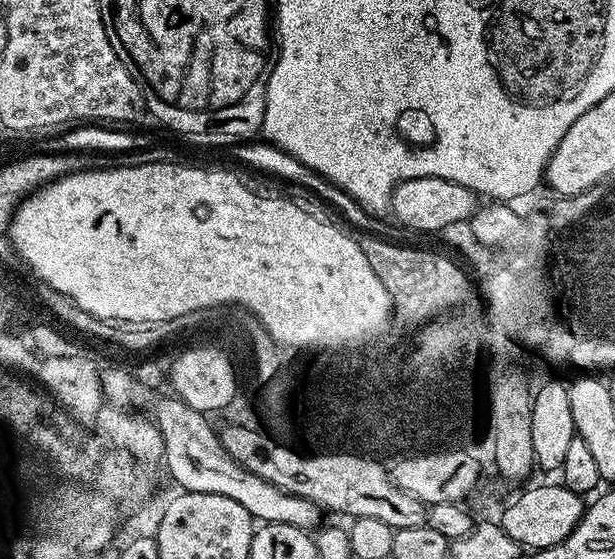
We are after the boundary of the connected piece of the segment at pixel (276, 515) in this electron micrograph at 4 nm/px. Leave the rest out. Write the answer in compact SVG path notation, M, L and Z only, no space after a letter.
M177 397L170 398L153 400L150 414L160 429L160 436L164 438L166 472L169 471L175 478L179 489L193 493L217 493L221 497L229 497L231 501L245 505L252 519L263 523L285 522L287 525L306 529L315 529L320 526L320 504L313 499L306 499L303 495L290 495L288 491L283 491L277 485L262 479L257 473L251 473L237 461L233 461L233 457L225 453L216 430L213 427L211 429L207 424L208 416L204 412L185 405L185 401Z

